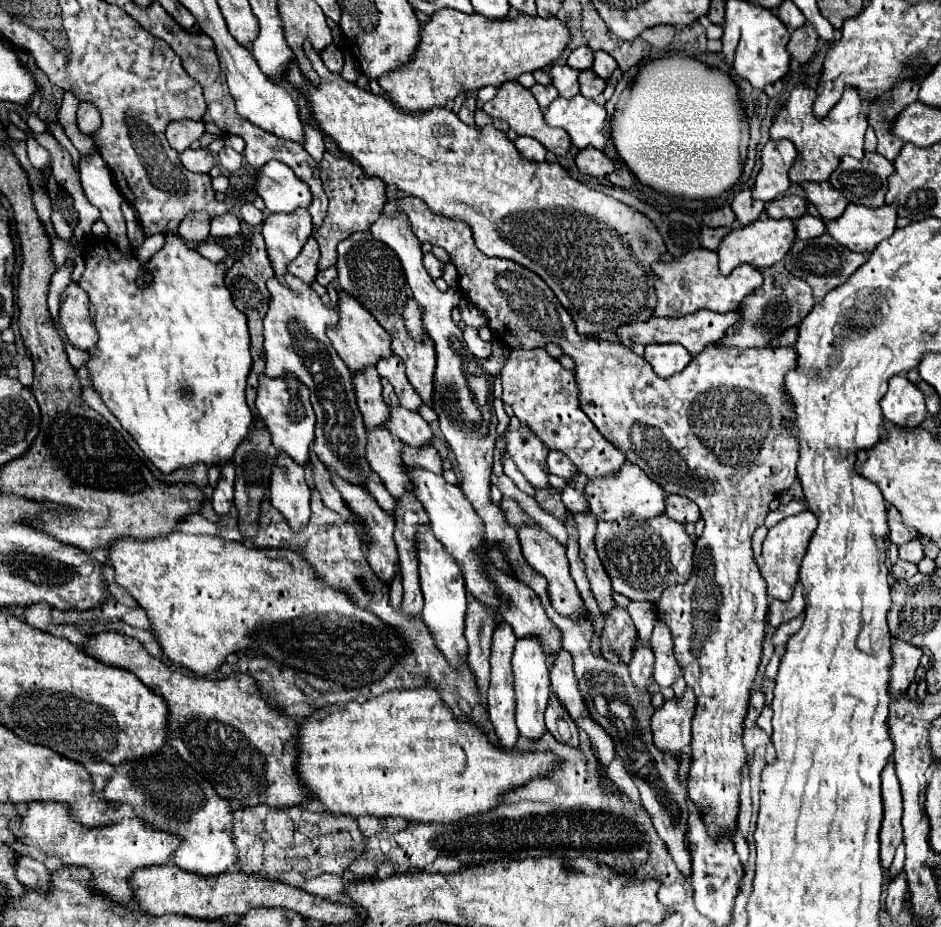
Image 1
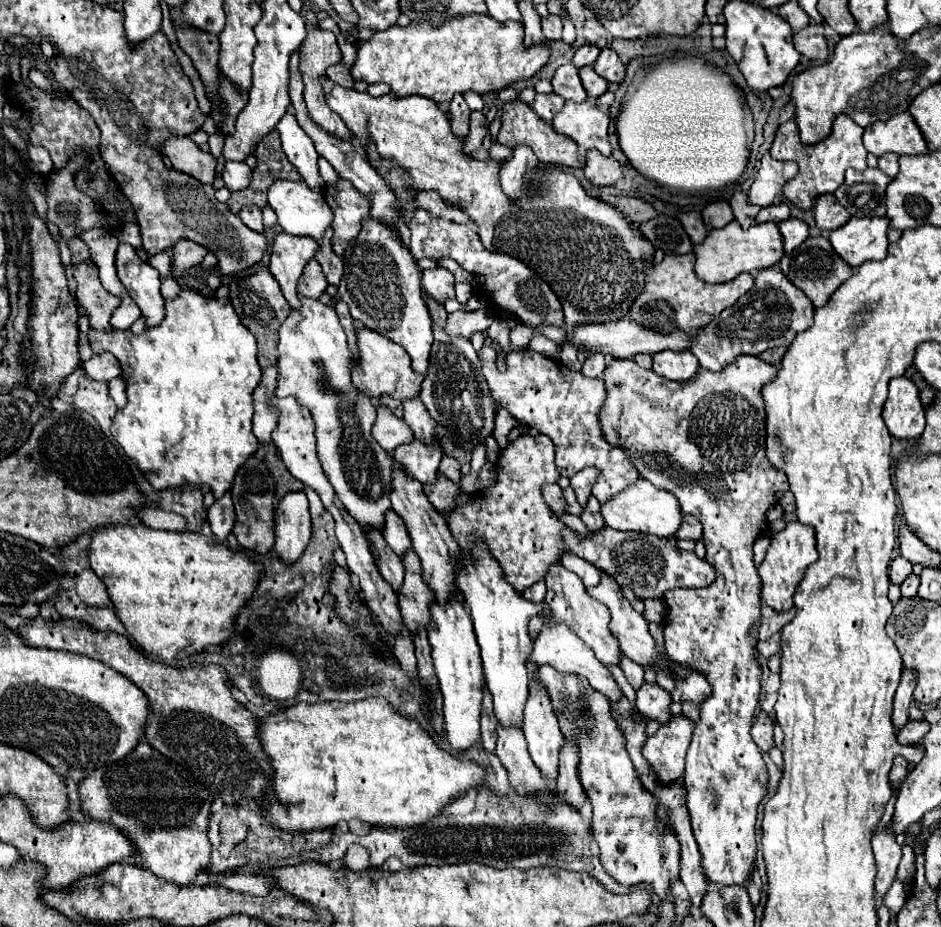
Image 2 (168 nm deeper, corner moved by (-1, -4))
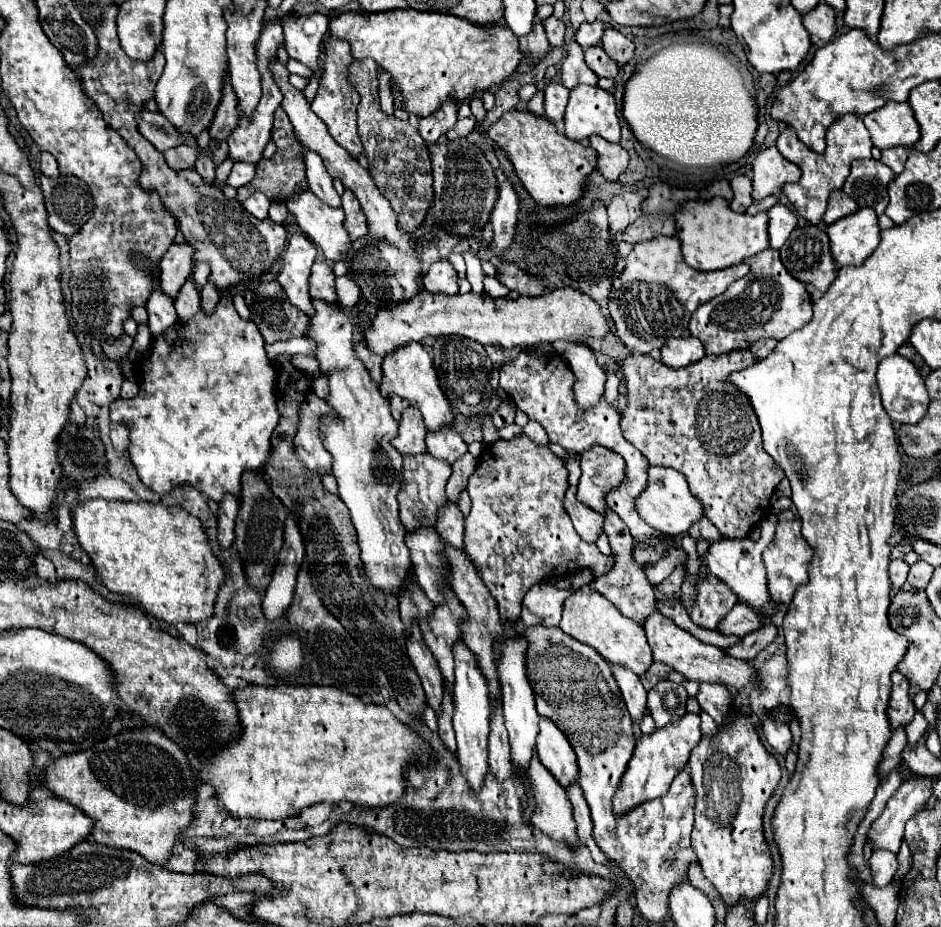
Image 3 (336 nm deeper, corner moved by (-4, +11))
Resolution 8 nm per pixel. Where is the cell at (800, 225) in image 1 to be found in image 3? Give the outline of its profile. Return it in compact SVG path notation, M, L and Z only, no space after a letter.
M776 203L768 211L768 241L770 241L770 247L780 249L794 227L796 227L794 213L788 207Z

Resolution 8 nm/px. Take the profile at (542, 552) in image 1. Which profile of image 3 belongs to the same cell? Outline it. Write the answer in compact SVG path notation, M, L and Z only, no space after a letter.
M576 593L574 597L568 597L564 601L560 629L580 643L594 647L608 663L626 667L638 677L642 677L654 663L644 629L630 617L624 617L602 593Z

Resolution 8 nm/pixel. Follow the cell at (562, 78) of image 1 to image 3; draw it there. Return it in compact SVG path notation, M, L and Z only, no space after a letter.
M572 39L568 41L568 55L562 63L562 69L560 69L560 81L564 83L564 87L568 89L574 89L576 85L598 85L598 77L596 73L586 65L584 61L584 55L582 55L582 47Z

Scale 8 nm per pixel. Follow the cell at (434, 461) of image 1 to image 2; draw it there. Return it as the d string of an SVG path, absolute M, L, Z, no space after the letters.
M437 472L437 484L425 484L423 490L427 492L429 502L439 510L439 512L449 512L455 506L455 498L459 494L459 486L447 478L445 474Z

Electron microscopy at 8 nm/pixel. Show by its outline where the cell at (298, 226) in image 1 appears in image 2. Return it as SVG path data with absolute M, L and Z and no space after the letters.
M287 232L275 234L269 270L293 308L299 308L301 304L297 298L297 278L317 248L319 244L311 236L289 236Z

